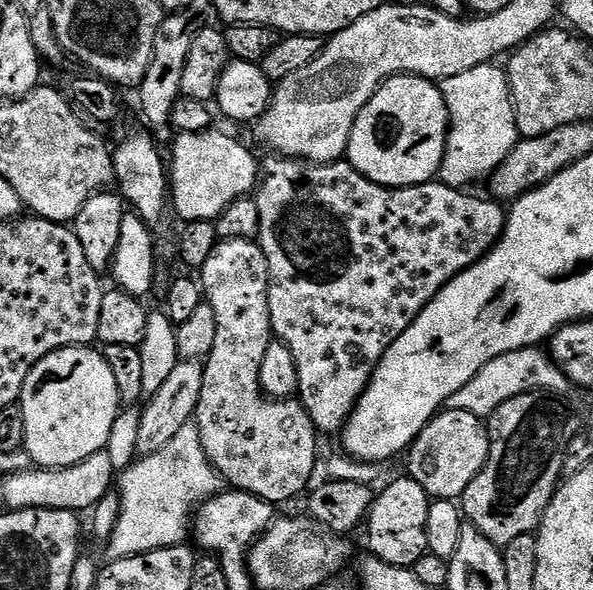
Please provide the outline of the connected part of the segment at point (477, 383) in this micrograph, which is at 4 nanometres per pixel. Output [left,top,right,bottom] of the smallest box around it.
[448,349,571,420]

